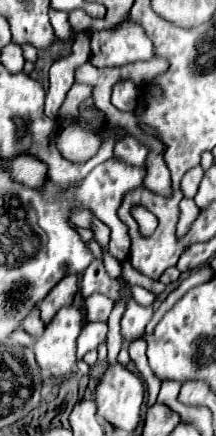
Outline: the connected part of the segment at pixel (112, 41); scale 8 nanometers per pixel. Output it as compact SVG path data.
M134 21L90 33L90 63L94 67L122 67L154 57L154 43Z

